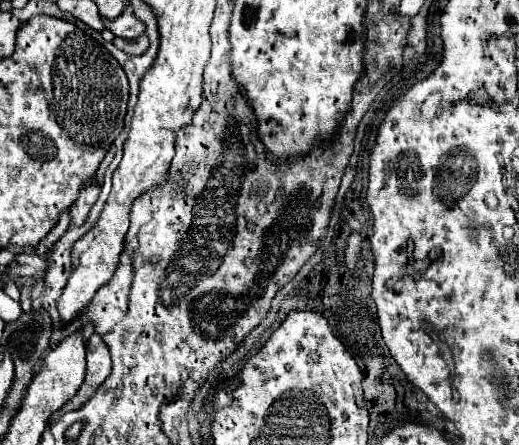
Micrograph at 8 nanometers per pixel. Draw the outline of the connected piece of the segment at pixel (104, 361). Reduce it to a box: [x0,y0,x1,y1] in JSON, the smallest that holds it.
[61,333,111,411]

